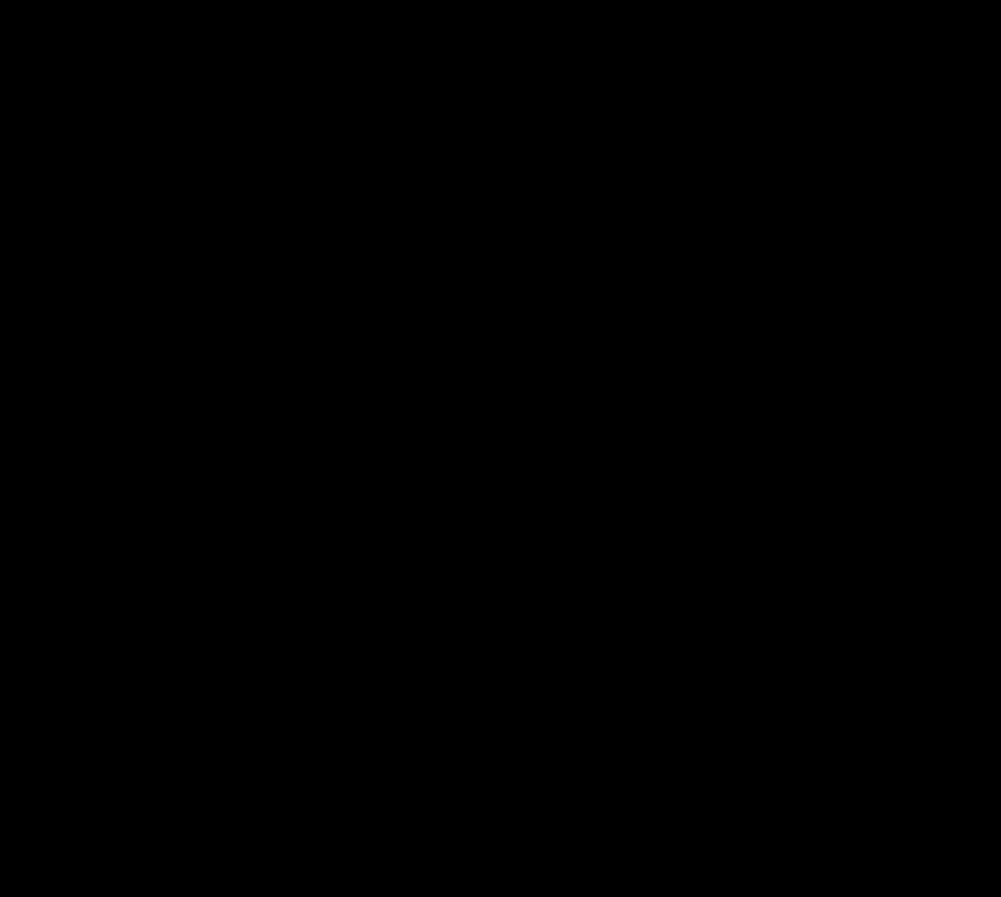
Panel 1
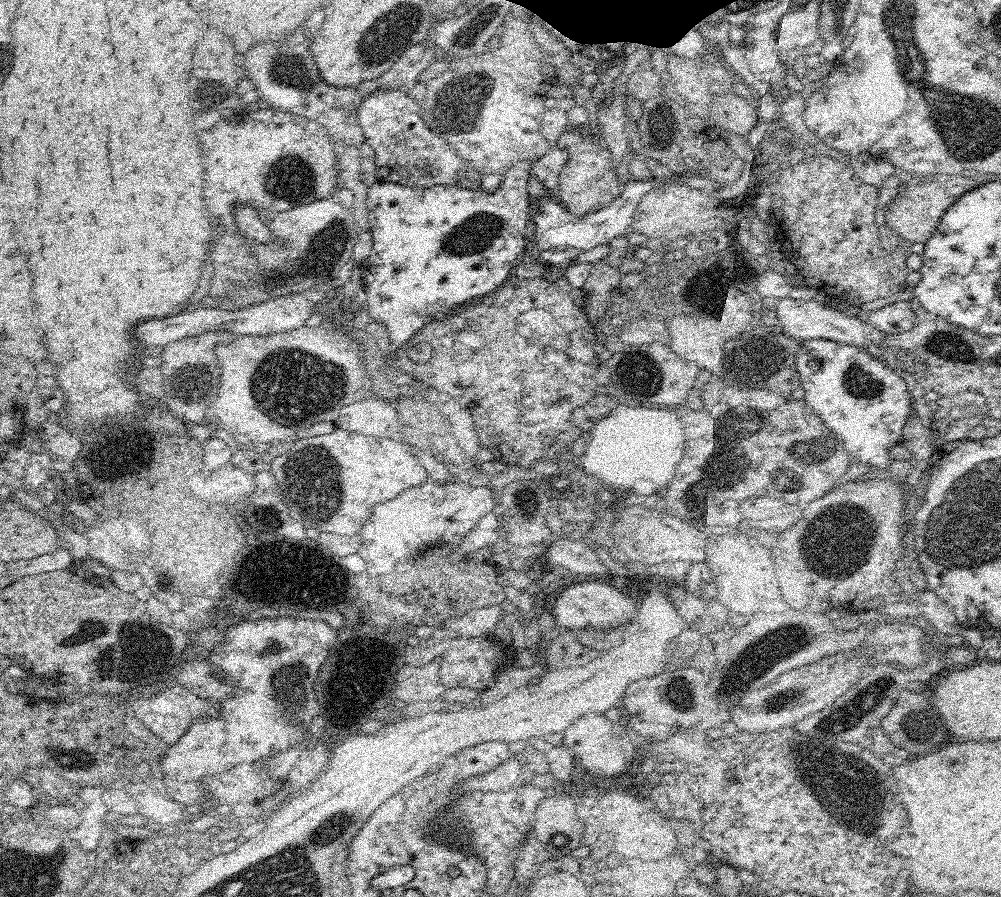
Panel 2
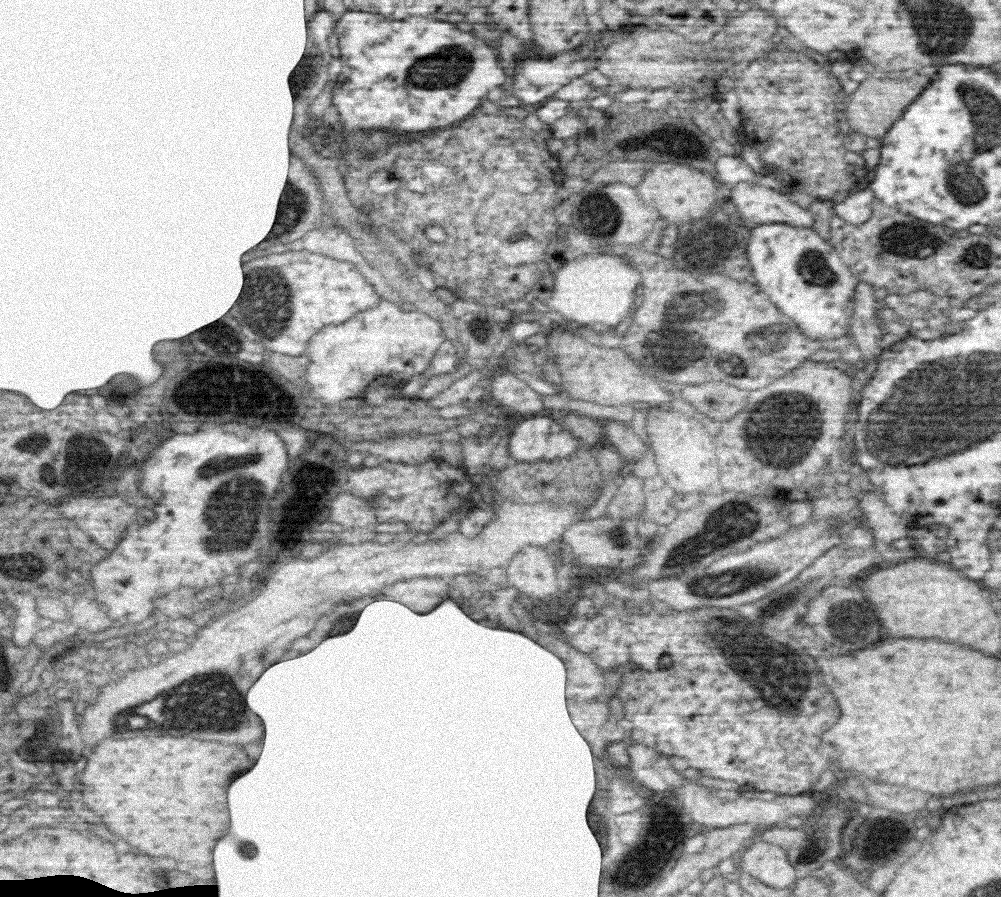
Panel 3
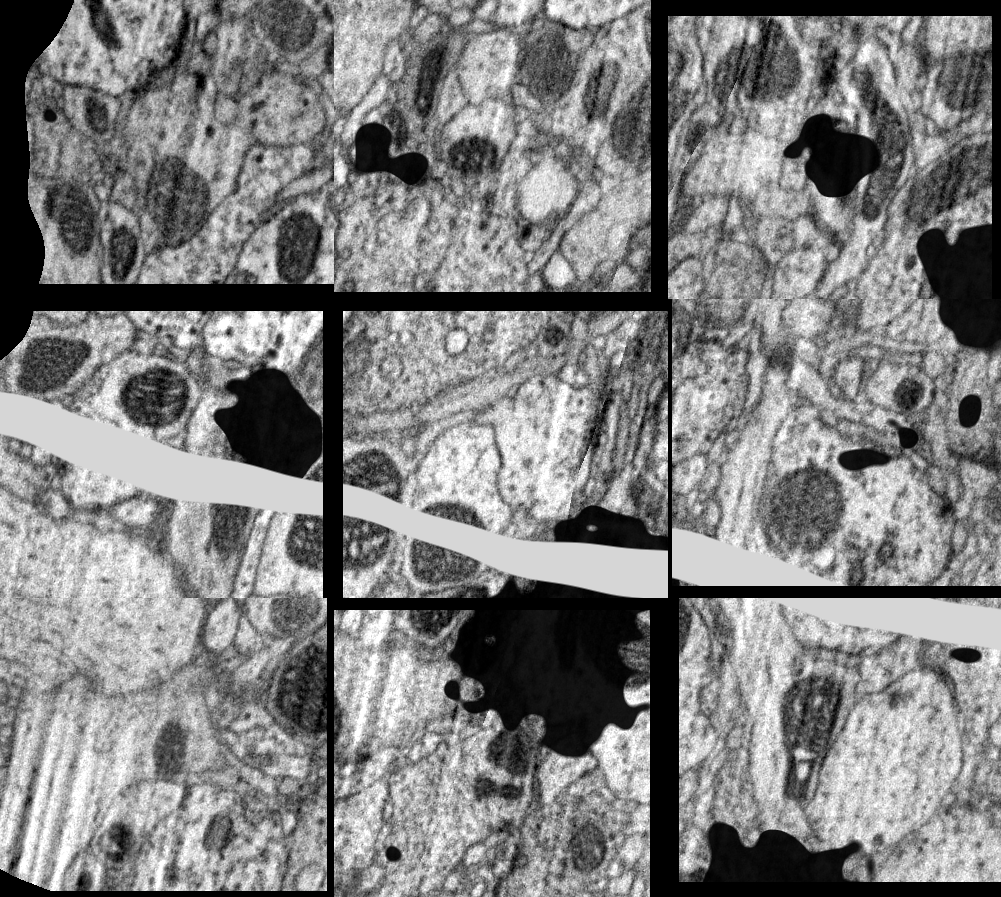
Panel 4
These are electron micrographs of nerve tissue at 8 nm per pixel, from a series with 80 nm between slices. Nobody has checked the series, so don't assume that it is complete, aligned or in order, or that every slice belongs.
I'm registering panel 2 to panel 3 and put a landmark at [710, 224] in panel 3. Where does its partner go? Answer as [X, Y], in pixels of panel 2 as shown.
[751, 339]

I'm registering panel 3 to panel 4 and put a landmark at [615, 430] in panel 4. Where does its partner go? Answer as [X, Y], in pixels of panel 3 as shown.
[380, 414]

